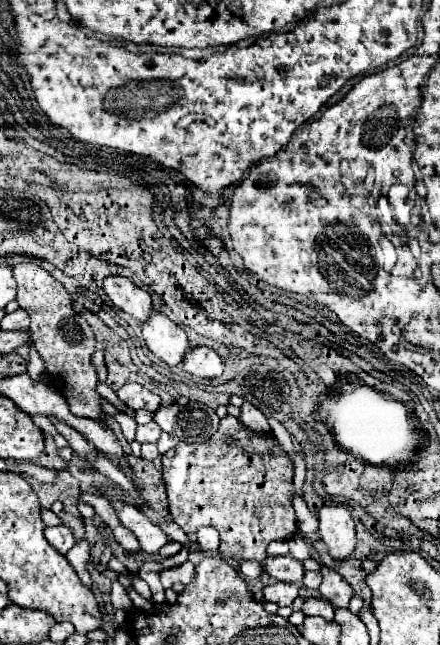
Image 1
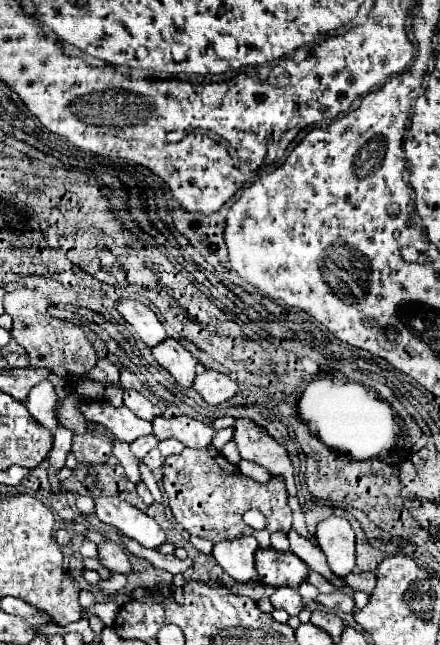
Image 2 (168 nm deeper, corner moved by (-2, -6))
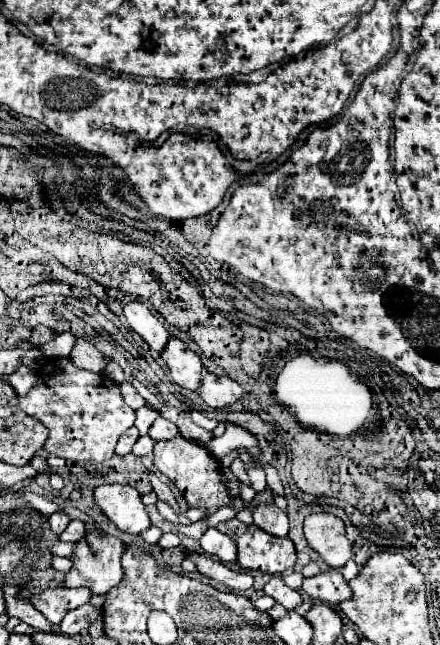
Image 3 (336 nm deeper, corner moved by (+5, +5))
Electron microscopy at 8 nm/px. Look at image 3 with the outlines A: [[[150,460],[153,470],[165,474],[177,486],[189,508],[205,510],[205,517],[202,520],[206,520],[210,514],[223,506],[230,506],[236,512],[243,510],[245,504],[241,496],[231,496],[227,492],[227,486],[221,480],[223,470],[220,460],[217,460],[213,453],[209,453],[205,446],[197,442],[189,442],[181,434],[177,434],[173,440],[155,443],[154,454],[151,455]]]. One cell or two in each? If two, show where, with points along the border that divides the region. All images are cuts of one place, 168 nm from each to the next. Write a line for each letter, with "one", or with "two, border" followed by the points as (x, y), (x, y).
A: one

